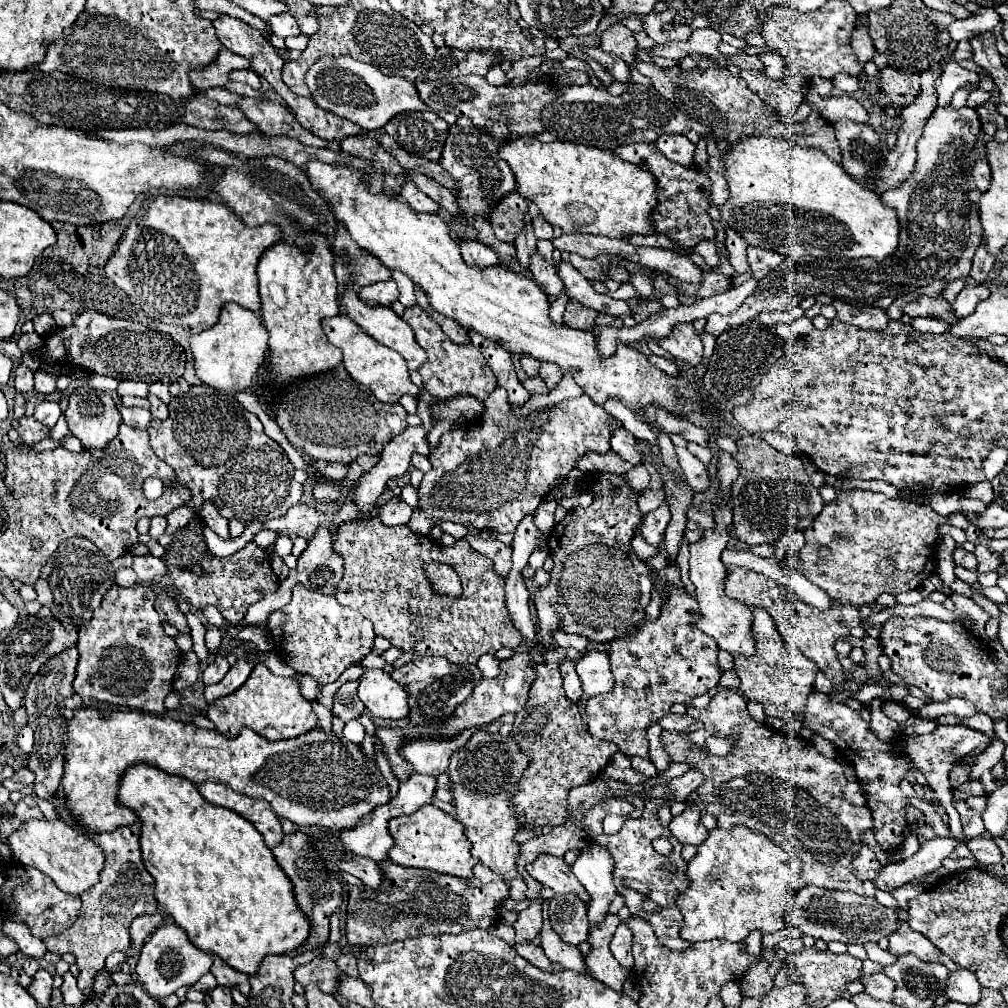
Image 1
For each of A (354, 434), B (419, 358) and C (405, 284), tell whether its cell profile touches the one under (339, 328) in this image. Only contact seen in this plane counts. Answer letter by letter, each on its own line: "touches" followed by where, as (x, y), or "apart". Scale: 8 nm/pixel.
A: touches (367, 387)
B: touches (376, 339)
C: apart

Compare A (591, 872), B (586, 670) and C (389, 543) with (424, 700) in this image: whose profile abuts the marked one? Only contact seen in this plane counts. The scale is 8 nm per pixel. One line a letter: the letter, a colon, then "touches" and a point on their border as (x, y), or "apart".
A: apart
B: apart
C: touches (446, 659)

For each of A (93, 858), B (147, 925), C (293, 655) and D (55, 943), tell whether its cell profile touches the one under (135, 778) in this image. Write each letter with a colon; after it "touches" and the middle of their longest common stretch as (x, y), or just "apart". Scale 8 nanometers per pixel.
A: apart
B: touches (162, 913)
C: apart
D: touches (145, 865)

